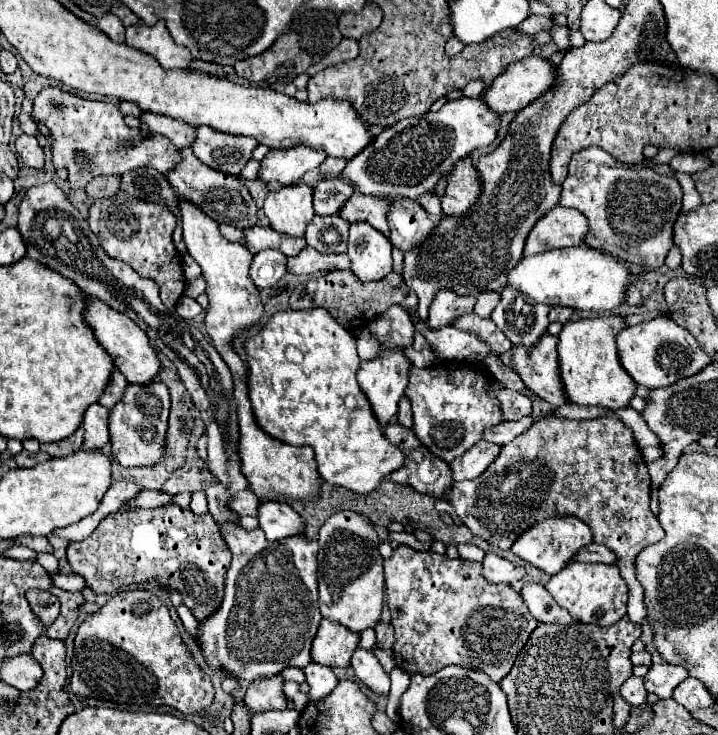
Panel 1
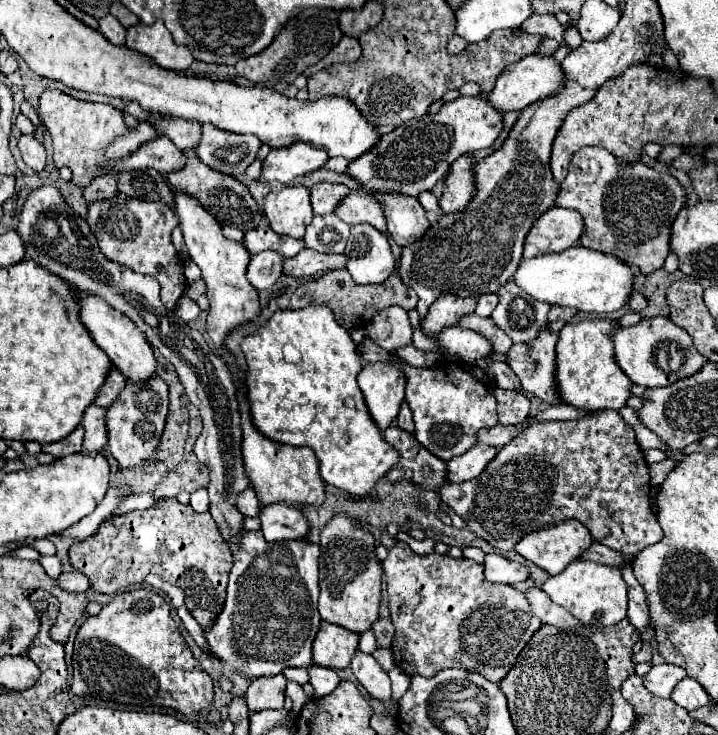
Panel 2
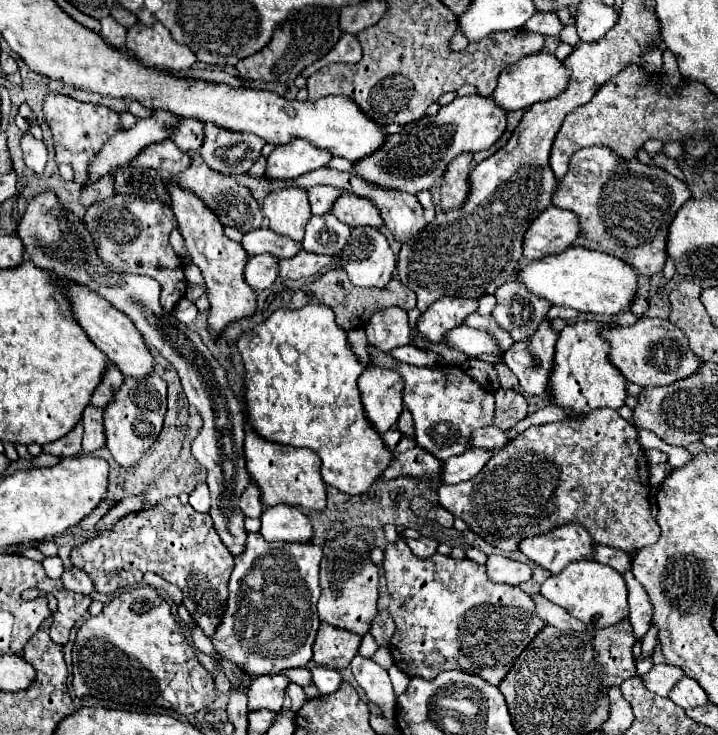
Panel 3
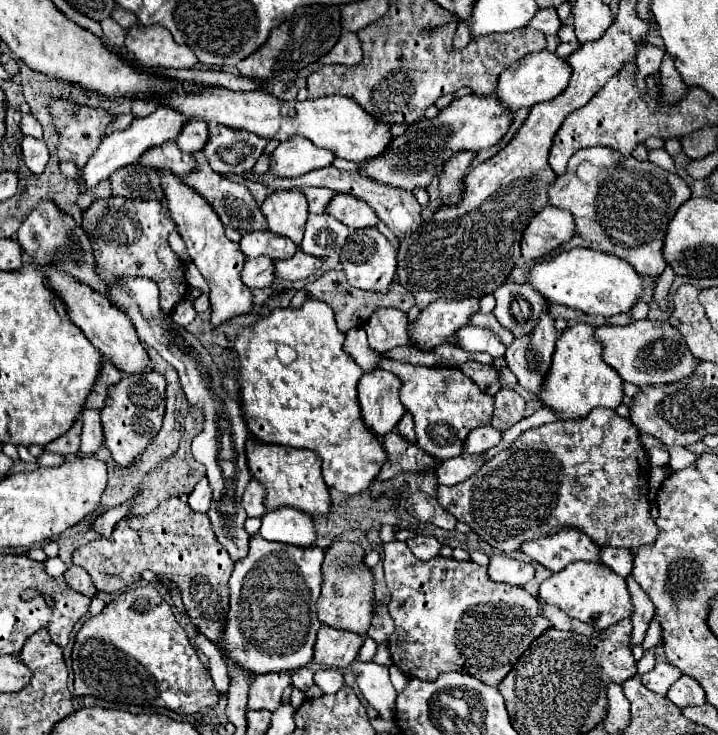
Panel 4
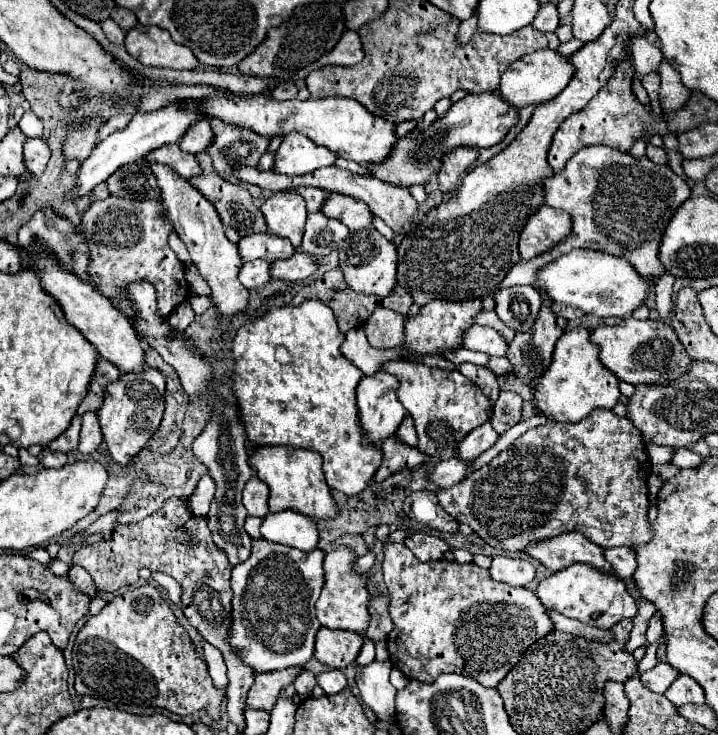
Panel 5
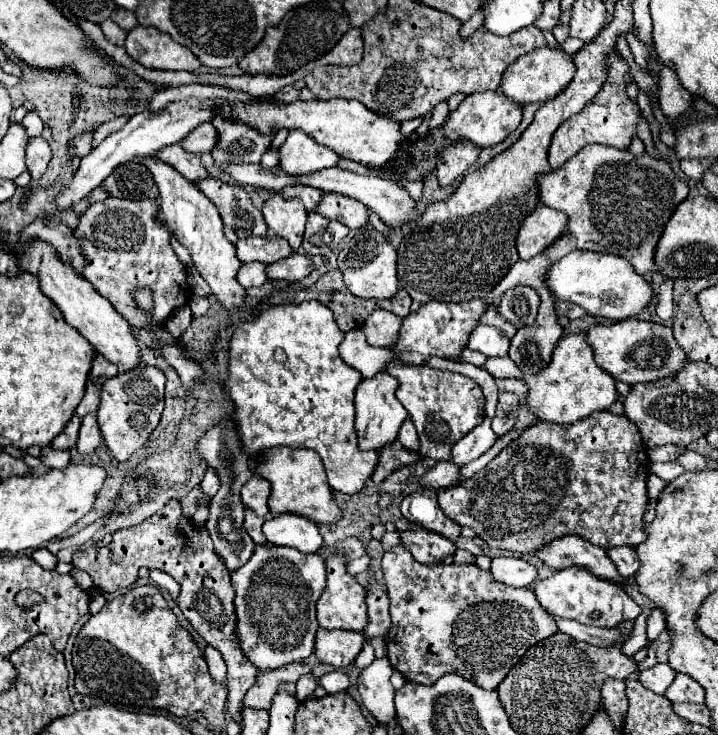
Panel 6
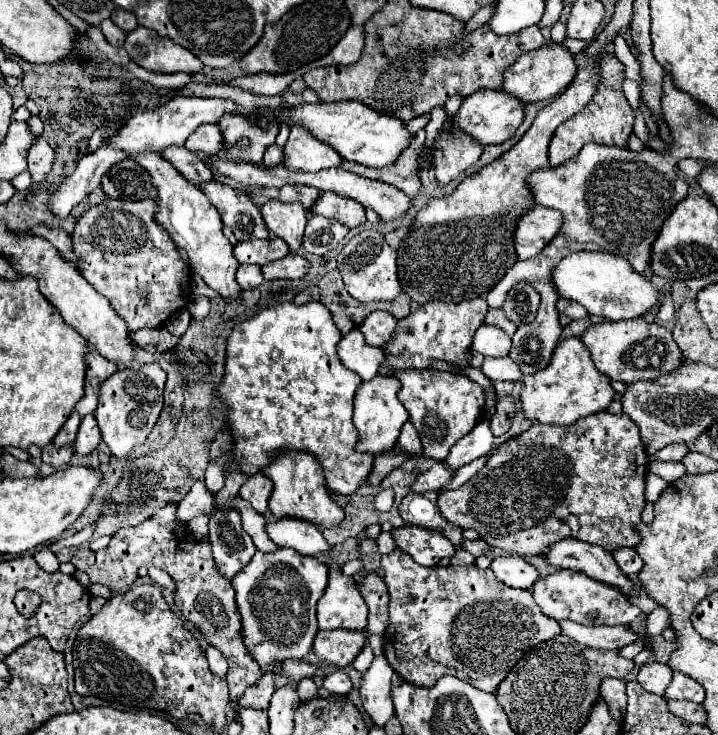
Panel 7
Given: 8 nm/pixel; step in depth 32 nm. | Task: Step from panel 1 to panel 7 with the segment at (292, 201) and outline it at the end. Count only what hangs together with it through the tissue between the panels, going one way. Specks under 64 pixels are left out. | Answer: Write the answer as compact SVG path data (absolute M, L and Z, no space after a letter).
M268 200L262 208L260 208L266 228L276 236L282 238L290 252L298 252L298 248L302 246L302 234L304 234L304 226L306 226L306 210L300 202L292 202L292 204L284 204L278 200Z

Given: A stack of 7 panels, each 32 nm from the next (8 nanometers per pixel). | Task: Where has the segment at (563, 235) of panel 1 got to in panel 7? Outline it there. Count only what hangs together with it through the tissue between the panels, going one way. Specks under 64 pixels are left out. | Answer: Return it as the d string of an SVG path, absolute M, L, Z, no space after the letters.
M534 206L524 216L520 216L514 232L514 248L518 260L536 256L552 240L552 236L560 232L560 226L562 214L546 206Z

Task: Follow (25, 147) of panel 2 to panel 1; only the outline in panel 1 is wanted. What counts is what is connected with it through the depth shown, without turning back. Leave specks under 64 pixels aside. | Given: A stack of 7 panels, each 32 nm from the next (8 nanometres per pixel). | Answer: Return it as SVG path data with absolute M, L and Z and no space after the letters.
M22 134L16 140L16 150L18 150L18 154L20 154L20 158L24 160L26 166L42 170L42 166L44 166L44 150L40 148L40 144L38 144L38 140L34 136Z

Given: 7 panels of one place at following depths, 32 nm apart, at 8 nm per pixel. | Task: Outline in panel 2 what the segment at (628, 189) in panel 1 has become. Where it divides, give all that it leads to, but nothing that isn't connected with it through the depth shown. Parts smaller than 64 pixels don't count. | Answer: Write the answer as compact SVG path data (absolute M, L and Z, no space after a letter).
M588 146L572 156L556 204L582 214L582 246L612 254L636 266L642 274L652 274L664 266L670 250L670 226L686 198L686 190L674 176L658 172L642 162L618 160L606 148Z

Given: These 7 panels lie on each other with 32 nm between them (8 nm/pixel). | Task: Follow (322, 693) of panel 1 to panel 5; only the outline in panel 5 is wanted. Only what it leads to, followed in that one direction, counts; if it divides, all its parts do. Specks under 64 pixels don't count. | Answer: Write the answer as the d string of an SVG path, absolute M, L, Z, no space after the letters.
M330 670L330 672L322 672L316 676L318 684L324 688L326 694L338 694L340 690L344 690L348 686L346 676L340 670Z

